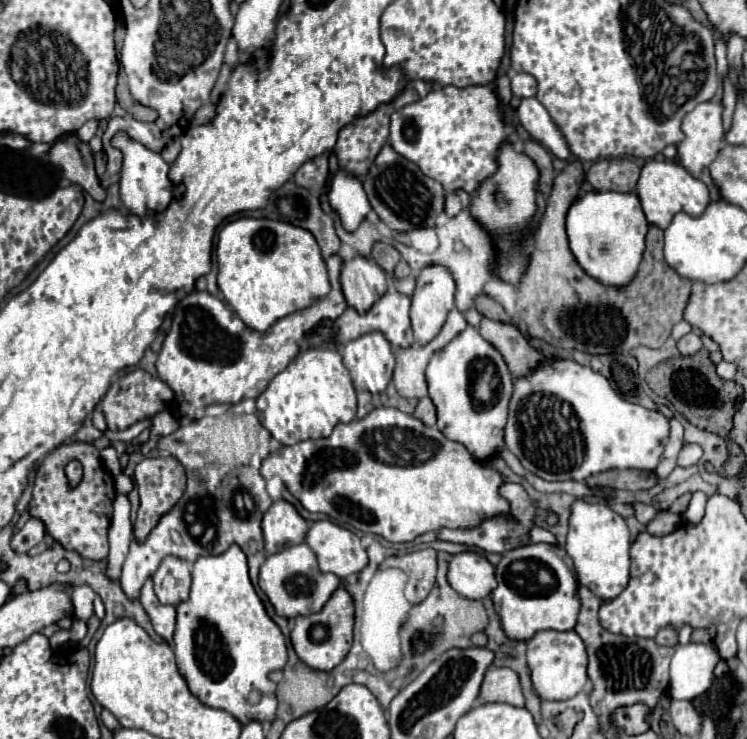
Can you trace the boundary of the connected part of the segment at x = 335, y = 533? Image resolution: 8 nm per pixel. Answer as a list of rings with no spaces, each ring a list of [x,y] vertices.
[[[328,520],[314,522],[306,534],[306,544],[314,550],[322,572],[332,572],[338,578],[360,572],[368,564],[366,550],[360,538]]]

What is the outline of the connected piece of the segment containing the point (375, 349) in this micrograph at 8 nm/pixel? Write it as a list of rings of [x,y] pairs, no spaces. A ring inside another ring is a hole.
[[[378,332],[364,334],[348,342],[342,350],[344,366],[350,370],[358,390],[380,394],[392,380],[394,354],[390,342]]]

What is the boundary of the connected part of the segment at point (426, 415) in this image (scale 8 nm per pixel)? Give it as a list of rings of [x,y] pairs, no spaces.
[[[428,396],[418,402],[418,406],[414,410],[414,416],[418,420],[422,420],[426,426],[434,426],[436,424],[436,410],[434,410],[434,404],[432,404],[432,400]]]

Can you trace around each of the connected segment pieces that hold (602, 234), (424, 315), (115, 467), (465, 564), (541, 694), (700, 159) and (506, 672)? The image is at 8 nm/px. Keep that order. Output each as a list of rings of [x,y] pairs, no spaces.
[[[580,192],[566,214],[566,234],[574,258],[588,276],[592,276],[604,286],[622,288],[634,280],[638,266],[642,262],[646,232],[648,220],[642,212],[636,192]]]
[[[426,266],[416,276],[410,318],[418,344],[430,342],[444,326],[446,316],[454,306],[454,292],[456,282],[446,266]]]
[[[106,446],[106,448],[100,452],[100,458],[102,458],[104,468],[106,468],[110,474],[118,476],[118,474],[122,472],[120,462],[118,462],[118,452],[116,452],[116,448],[114,448],[114,446]]]
[[[460,552],[448,564],[450,586],[468,600],[482,600],[490,596],[496,586],[494,566],[476,552]]]
[[[544,630],[538,632],[528,642],[528,668],[534,692],[540,700],[568,700],[584,690],[586,686],[586,648],[582,638],[574,630],[556,632]]]
[[[702,102],[682,120],[684,140],[678,144],[678,164],[692,176],[700,176],[708,168],[724,142],[722,106],[716,102]]]
[[[490,666],[486,670],[478,702],[480,704],[506,702],[512,706],[524,706],[524,696],[522,696],[522,688],[518,682],[518,674],[510,668]]]

